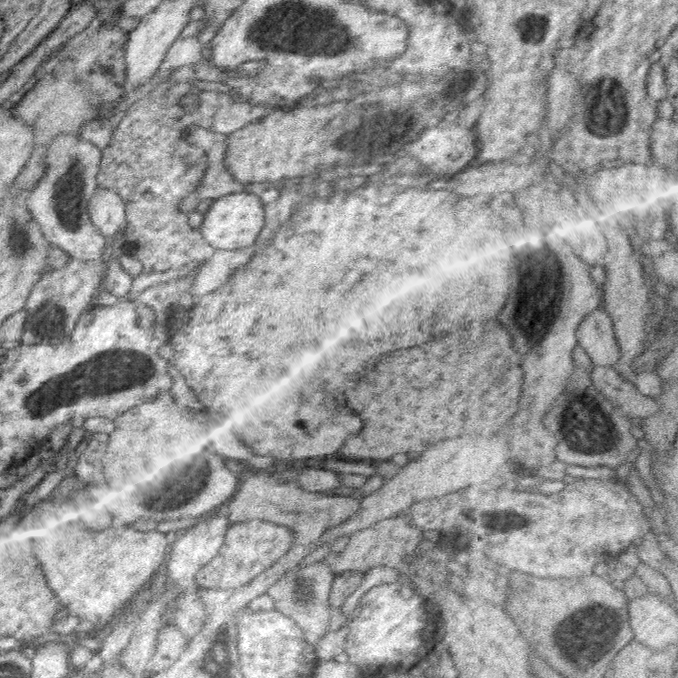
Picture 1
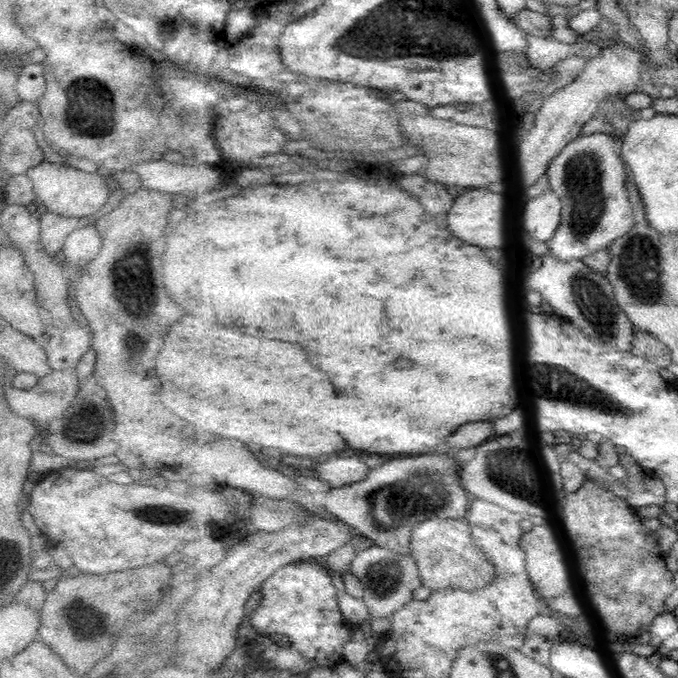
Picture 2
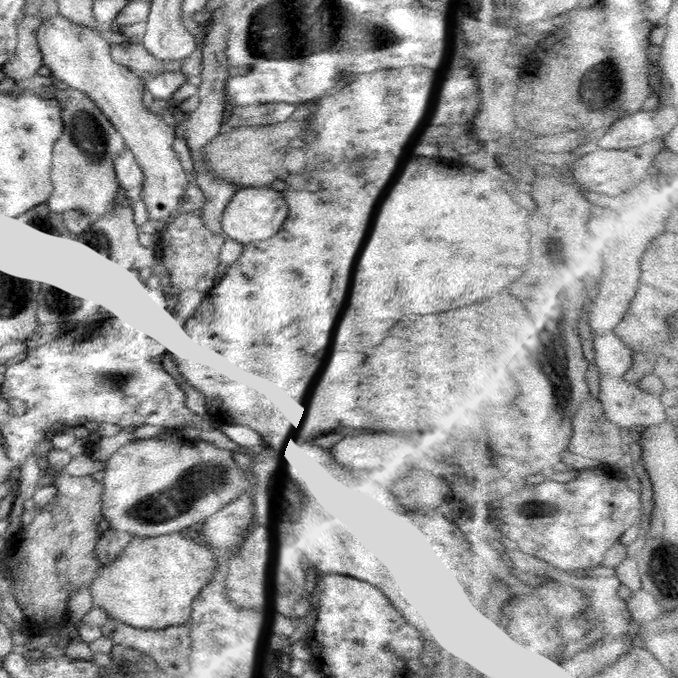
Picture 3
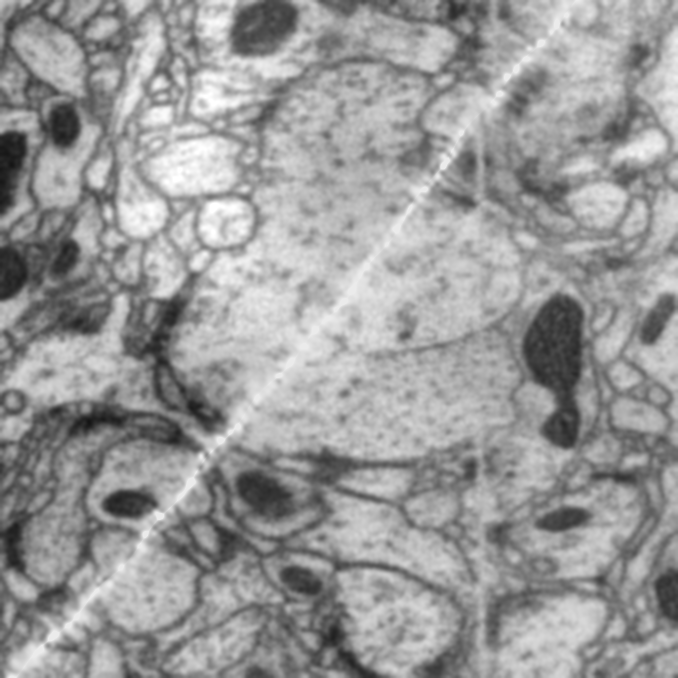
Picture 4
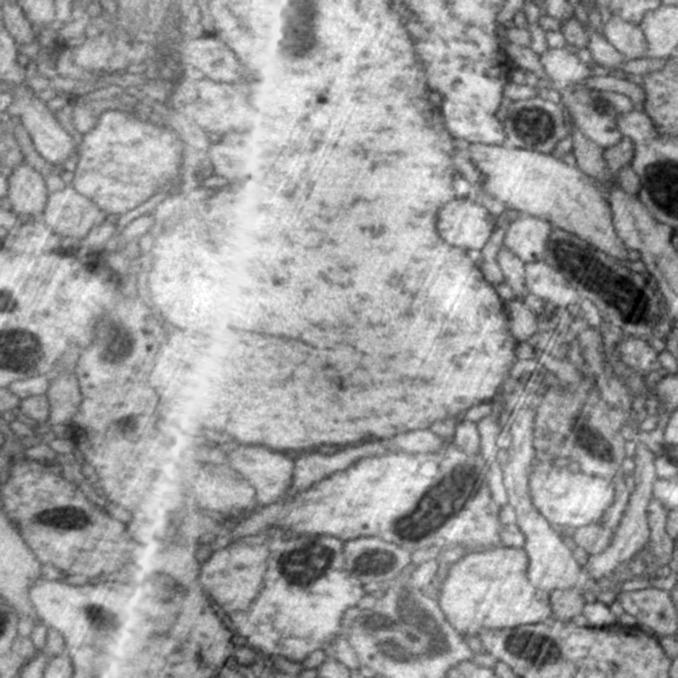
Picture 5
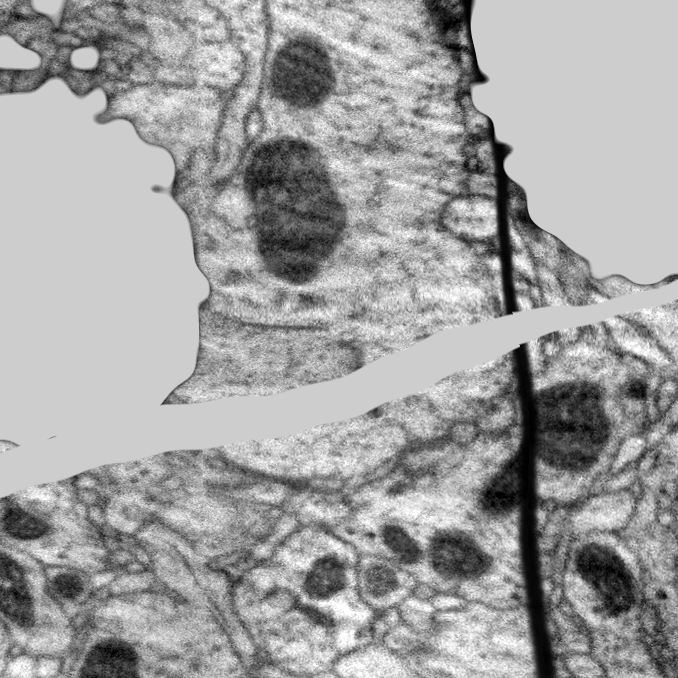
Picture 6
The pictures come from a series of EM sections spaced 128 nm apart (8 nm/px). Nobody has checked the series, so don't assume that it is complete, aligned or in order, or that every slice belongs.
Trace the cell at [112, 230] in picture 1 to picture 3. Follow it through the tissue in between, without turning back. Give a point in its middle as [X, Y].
[127, 176]

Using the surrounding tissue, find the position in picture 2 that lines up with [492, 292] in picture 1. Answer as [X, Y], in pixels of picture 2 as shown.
[186, 285]

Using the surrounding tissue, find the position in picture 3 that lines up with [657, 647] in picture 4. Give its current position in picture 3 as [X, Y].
[652, 637]

